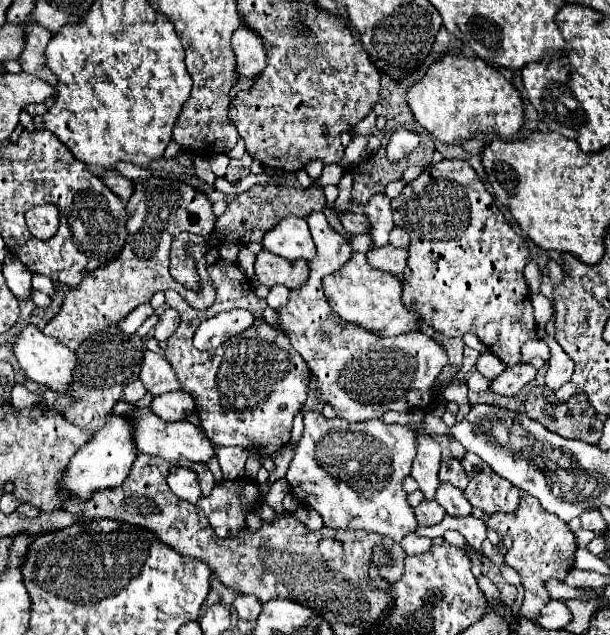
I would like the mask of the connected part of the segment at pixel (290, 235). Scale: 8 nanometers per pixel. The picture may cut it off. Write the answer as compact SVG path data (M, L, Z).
M284 217L276 229L268 231L264 237L264 249L288 260L305 259L311 261L316 254L316 245L310 235L308 223L302 217Z

